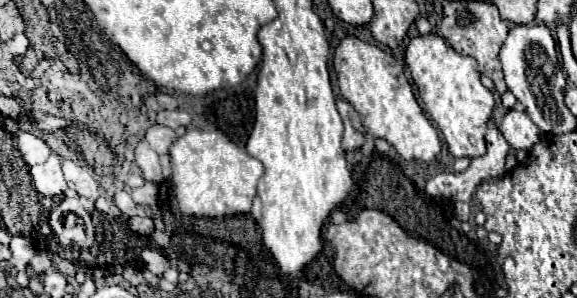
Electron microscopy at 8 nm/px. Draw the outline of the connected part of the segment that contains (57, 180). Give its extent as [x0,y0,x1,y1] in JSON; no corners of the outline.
[29,154,67,196]

